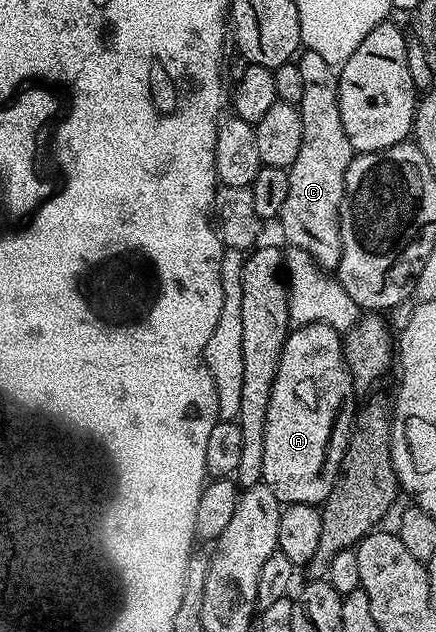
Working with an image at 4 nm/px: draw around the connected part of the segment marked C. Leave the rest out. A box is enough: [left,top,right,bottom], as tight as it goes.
[277,49,353,271]

